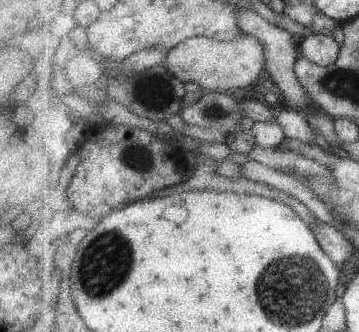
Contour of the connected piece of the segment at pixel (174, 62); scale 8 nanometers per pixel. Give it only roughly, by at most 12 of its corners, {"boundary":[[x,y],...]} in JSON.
{"boundary":[[191,37],[164,65],[205,92],[267,79],[264,43]]}

